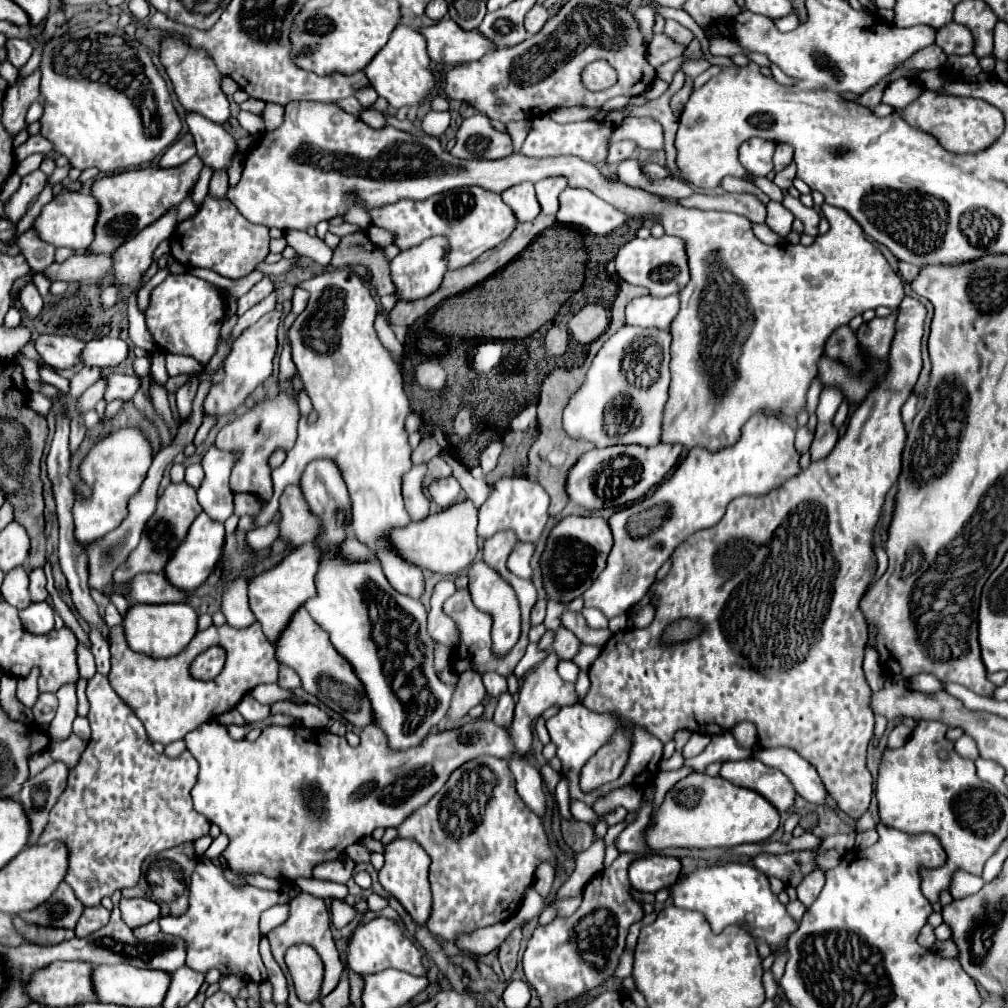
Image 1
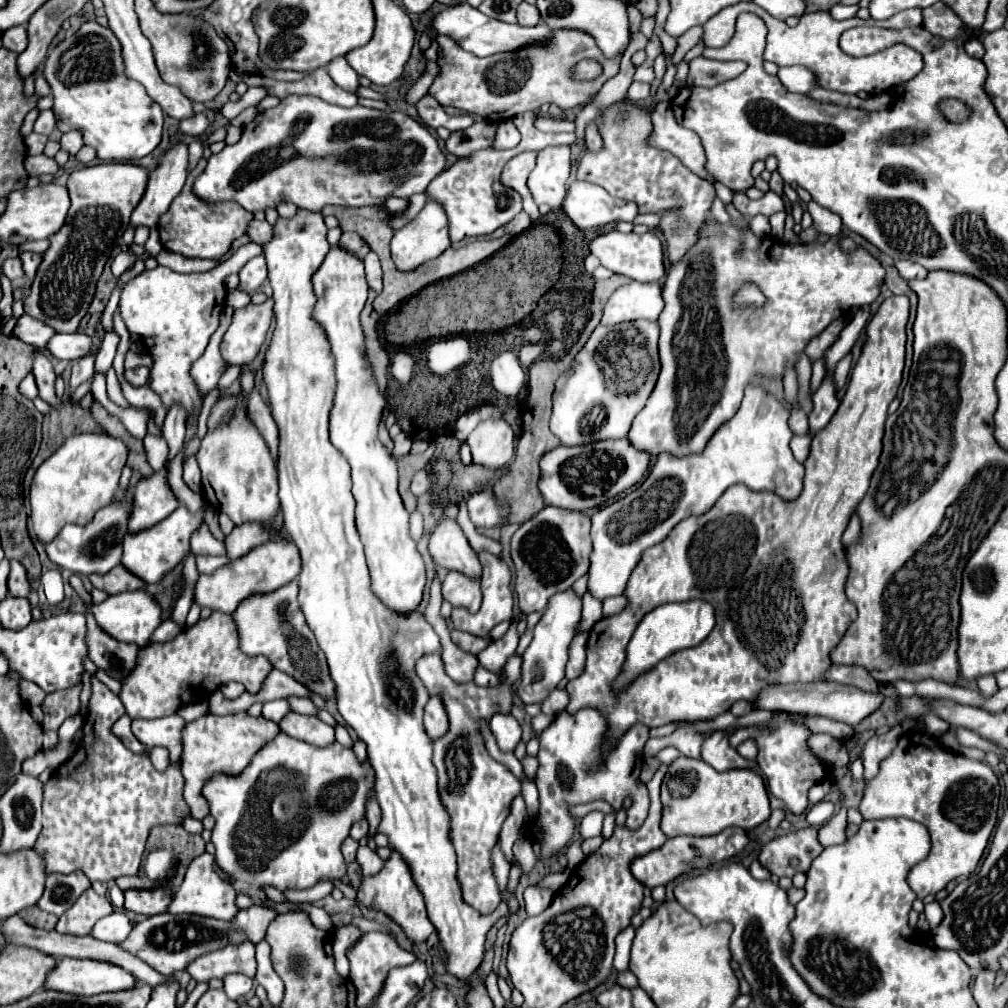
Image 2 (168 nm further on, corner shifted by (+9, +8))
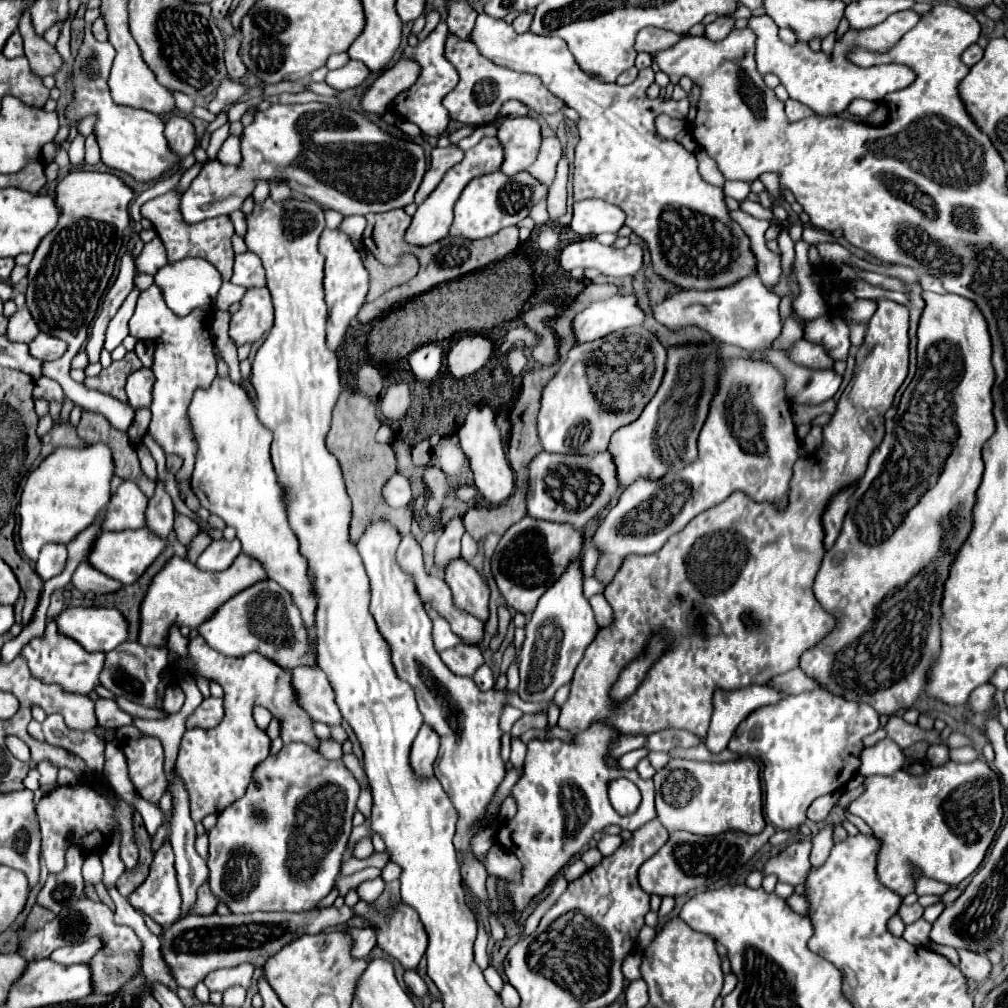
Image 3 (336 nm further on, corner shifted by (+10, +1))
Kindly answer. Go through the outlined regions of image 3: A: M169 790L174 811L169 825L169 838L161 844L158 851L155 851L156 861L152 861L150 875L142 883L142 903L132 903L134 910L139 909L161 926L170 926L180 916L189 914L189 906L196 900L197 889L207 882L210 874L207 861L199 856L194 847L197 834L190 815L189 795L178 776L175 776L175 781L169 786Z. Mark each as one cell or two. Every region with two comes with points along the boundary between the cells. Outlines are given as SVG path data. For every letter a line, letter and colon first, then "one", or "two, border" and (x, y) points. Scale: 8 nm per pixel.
A: two, border (167, 841), (174, 856), (174, 869), (181, 901), (181, 915)

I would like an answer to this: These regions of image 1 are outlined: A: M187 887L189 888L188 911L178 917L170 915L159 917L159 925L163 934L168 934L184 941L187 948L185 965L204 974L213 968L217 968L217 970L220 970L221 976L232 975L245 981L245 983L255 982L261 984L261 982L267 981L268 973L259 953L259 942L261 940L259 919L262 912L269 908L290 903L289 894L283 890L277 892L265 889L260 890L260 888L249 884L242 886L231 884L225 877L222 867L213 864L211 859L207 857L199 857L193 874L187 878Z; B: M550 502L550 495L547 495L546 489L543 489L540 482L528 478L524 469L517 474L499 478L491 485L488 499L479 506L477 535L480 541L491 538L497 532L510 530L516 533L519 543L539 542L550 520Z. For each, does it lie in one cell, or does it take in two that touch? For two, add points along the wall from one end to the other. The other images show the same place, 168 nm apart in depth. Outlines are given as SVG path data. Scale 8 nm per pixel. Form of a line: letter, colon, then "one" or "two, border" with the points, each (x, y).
A: one
B: one

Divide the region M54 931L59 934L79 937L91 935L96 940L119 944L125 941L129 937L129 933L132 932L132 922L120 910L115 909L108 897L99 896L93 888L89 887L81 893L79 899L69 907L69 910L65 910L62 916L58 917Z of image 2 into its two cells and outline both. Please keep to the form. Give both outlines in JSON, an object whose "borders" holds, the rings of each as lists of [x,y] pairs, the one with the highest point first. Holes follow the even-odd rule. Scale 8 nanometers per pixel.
{"borders":[[[[89,887],[69,910],[58,917],[54,931],[70,936],[88,936],[97,920],[109,916],[114,910],[114,904],[108,897],[99,896]]],[[[114,910],[92,926],[90,935],[96,940],[119,944],[129,937],[132,932],[131,920],[120,910]]]]}

